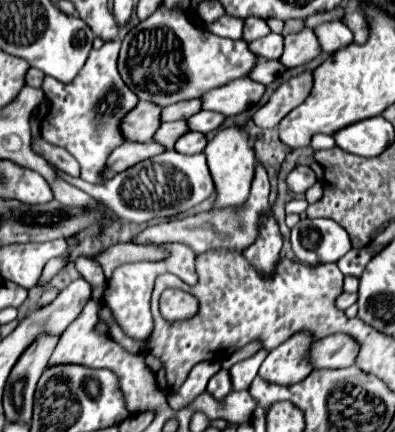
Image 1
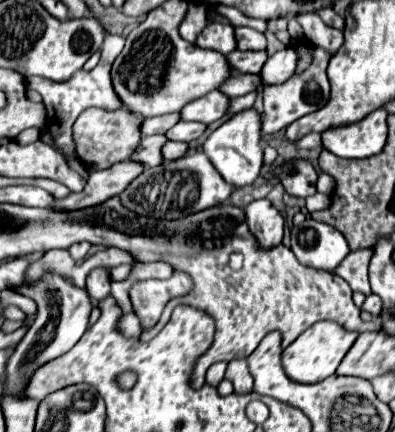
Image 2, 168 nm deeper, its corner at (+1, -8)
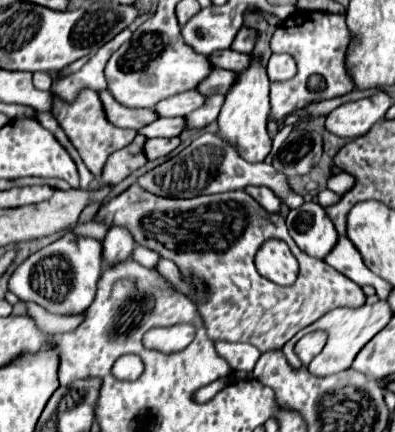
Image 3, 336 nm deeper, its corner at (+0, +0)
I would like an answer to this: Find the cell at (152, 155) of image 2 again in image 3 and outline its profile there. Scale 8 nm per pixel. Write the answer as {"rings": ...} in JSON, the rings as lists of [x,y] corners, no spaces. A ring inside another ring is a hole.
{"rings":[[[138,134],[132,144],[110,154],[106,160],[106,166],[102,170],[102,182],[114,186],[114,184],[122,182],[130,172],[144,166],[148,162],[148,158],[144,154],[144,142],[146,142],[146,136]]]}

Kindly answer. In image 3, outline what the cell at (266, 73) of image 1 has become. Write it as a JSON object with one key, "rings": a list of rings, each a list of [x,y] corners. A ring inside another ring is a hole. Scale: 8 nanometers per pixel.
{"rings":[[[214,68],[210,72],[210,76],[198,86],[198,90],[206,96],[212,96],[212,94],[226,94],[234,82],[236,82],[236,72],[228,72],[228,70],[222,70],[222,68]]]}

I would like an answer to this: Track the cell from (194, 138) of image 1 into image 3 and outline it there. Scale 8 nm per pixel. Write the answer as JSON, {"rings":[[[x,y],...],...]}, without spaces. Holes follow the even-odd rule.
{"rings":[[[150,138],[150,140],[146,140],[144,152],[146,152],[148,160],[154,160],[154,158],[170,154],[178,144],[180,144],[180,138]]]}

